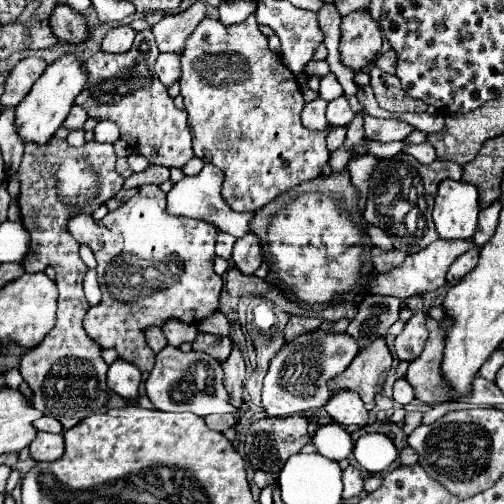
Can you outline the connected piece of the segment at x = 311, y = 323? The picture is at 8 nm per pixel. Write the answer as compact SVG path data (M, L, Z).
M292 316L284 328L284 336L286 336L286 342L294 340L296 336L304 334L304 332L310 332L310 330L316 330L320 324L324 322L324 318L318 318L318 316Z

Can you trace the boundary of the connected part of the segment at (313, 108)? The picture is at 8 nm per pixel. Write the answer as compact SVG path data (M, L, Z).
M316 98L312 102L308 102L302 110L302 124L310 130L324 130L328 126L326 120L326 100Z

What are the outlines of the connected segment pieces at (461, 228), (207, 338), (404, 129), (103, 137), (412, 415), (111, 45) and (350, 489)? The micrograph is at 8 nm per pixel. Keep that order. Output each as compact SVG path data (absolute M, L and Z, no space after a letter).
M442 180L434 204L434 224L440 238L472 238L478 224L478 190L472 184Z
M198 332L196 340L192 342L192 348L200 350L200 352L206 352L212 358L224 362L230 356L232 342L230 342L228 336L216 336L216 334L208 334L208 332Z
M388 118L386 122L364 122L364 130L366 138L380 142L394 142L394 140L406 140L414 132L414 126L410 126L404 120Z
M102 120L94 128L94 140L98 140L98 142L110 142L110 144L114 144L118 140L118 136L120 136L120 130L110 120Z
M408 412L404 418L403 432L409 436L415 428L417 428L422 421L423 414L421 412Z
M116 26L112 30L108 30L108 34L102 40L102 52L110 52L110 54L122 54L126 52L132 42L134 42L134 30L130 26Z
M348 466L344 472L342 472L342 482L344 482L344 500L350 500L350 498L356 498L362 490L364 490L364 478L360 476L360 470L358 468L352 468Z

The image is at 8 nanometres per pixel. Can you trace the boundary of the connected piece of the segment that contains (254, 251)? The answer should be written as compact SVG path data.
M246 234L236 240L234 252L232 252L232 262L234 266L244 272L244 274L254 274L260 264L262 264L262 244L260 238L254 234Z

